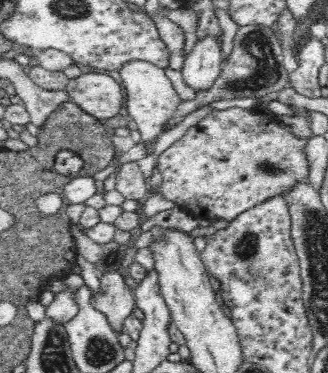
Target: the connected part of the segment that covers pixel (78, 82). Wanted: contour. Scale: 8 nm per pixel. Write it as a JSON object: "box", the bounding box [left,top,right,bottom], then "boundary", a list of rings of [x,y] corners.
{"box":[66,69,125,120],"boundary":[[[87,69],[80,77],[70,79],[66,92],[70,101],[98,120],[117,115],[125,97],[125,90],[109,75],[94,73]]]}

